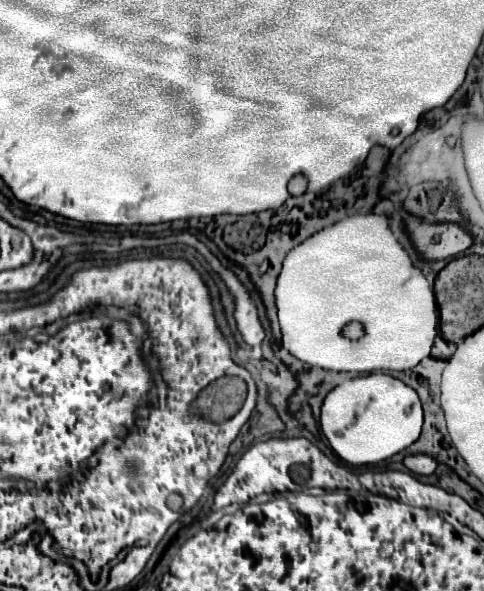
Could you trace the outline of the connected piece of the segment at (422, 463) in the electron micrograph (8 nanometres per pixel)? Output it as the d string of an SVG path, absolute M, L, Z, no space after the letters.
M416 453L416 455L408 455L404 457L404 465L412 471L412 473L420 473L420 475L430 475L436 469L436 461L430 455L424 453Z

